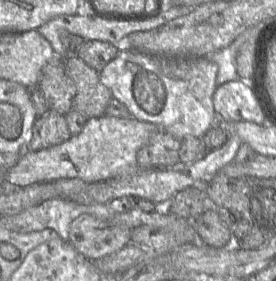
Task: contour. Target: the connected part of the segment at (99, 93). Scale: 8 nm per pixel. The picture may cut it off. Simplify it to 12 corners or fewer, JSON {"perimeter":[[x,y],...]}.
{"perimeter":[[79,57],[64,62],[76,85],[73,109],[103,116],[113,96]]}

